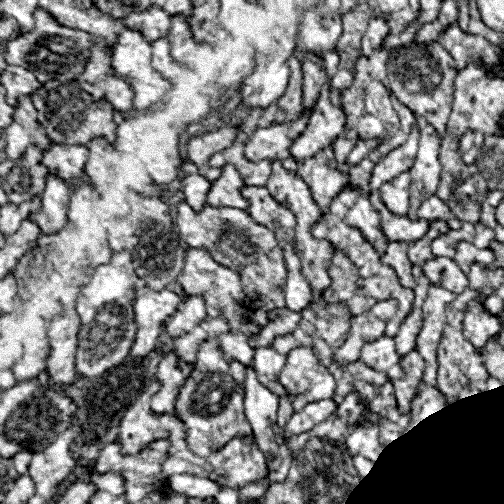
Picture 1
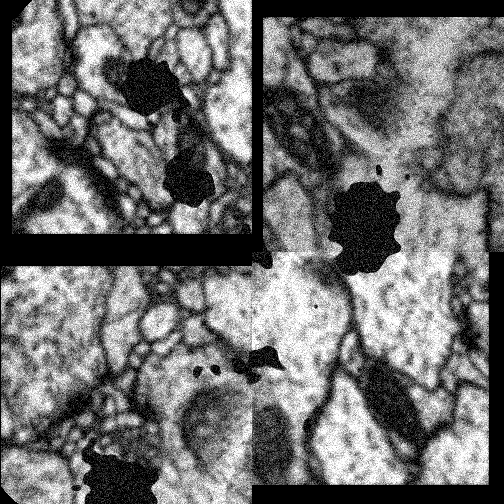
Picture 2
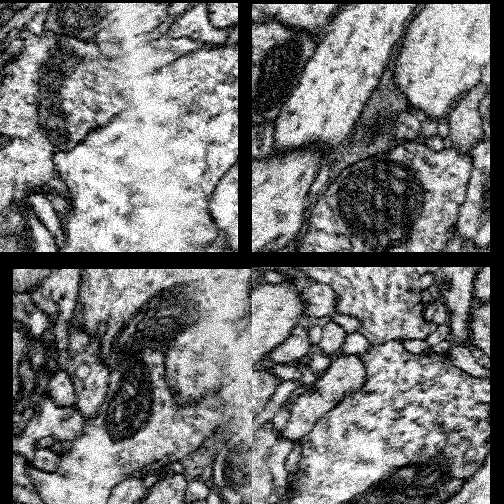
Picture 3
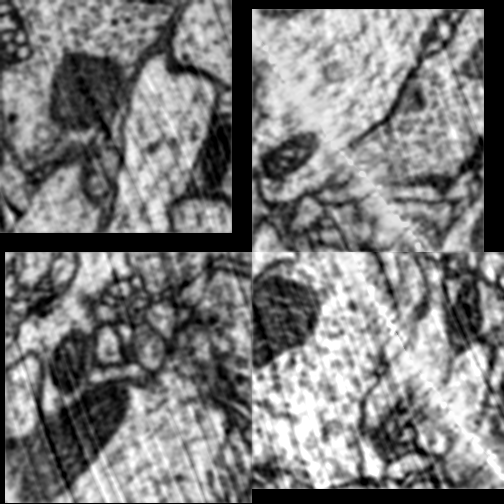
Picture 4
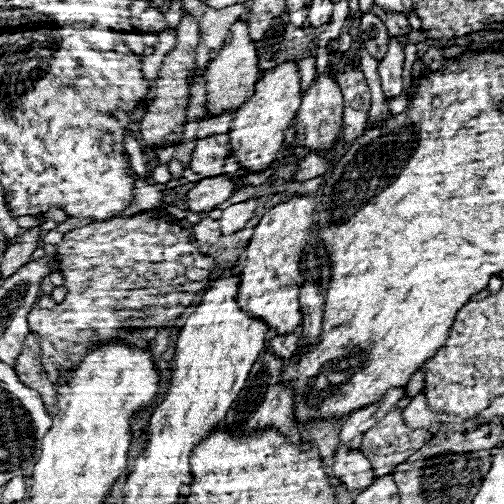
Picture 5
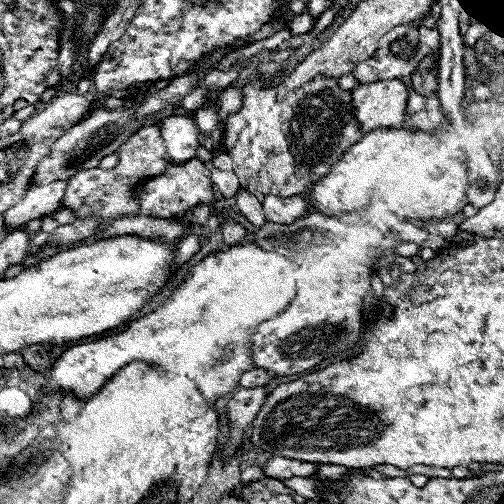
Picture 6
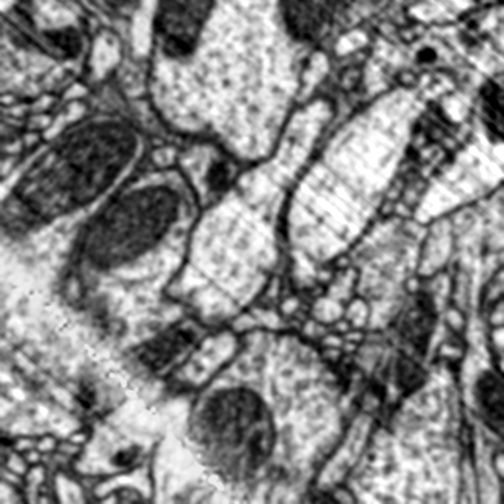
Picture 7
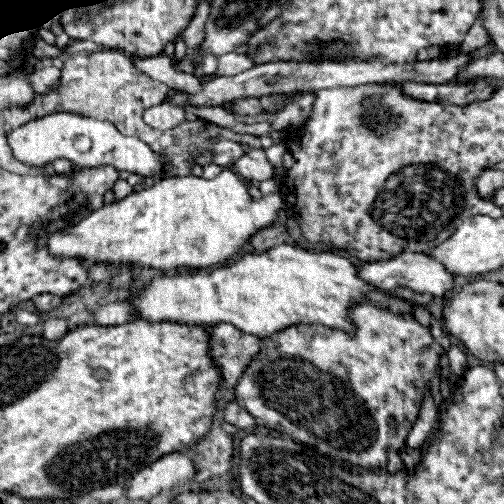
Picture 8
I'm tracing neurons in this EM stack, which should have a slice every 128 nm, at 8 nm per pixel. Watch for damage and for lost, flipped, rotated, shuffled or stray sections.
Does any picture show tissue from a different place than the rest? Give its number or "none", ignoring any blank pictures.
1

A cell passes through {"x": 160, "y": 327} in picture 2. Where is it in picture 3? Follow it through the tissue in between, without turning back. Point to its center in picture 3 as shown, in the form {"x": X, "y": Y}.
{"x": 332, "y": 341}

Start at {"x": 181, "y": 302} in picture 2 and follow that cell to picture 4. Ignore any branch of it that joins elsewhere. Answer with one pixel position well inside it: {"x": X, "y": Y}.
{"x": 430, "y": 442}

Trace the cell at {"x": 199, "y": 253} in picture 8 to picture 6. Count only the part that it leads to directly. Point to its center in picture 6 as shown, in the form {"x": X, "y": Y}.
{"x": 83, "y": 290}

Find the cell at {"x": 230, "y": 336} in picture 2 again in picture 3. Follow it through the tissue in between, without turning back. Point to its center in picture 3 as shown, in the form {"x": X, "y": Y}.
{"x": 252, "y": 325}

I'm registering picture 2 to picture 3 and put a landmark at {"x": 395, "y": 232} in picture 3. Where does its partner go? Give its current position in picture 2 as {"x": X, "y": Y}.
{"x": 196, "y": 422}

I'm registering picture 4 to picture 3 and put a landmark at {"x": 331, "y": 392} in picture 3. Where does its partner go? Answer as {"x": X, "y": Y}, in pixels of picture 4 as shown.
{"x": 365, "y": 421}

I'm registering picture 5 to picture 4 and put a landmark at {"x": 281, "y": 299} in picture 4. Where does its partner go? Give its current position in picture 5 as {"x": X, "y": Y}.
{"x": 27, "y": 21}

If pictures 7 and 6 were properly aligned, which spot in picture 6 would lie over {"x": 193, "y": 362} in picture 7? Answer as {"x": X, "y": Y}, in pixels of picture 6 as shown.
{"x": 326, "y": 217}

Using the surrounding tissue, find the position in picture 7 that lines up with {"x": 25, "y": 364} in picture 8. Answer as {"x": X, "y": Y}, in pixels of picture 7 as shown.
{"x": 298, "y": 22}

